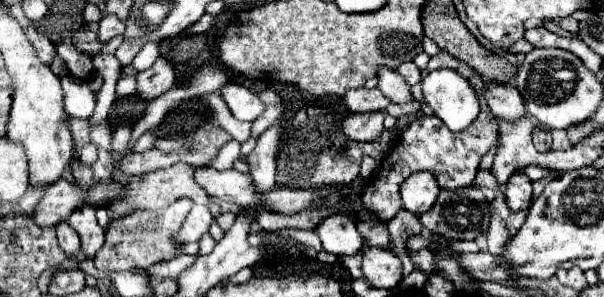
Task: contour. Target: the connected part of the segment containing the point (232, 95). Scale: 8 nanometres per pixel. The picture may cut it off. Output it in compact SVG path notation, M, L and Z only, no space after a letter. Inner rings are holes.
M227 82L221 88L221 96L233 116L241 122L255 122L265 110L265 104L255 94L251 94L245 86L237 86L233 82Z

